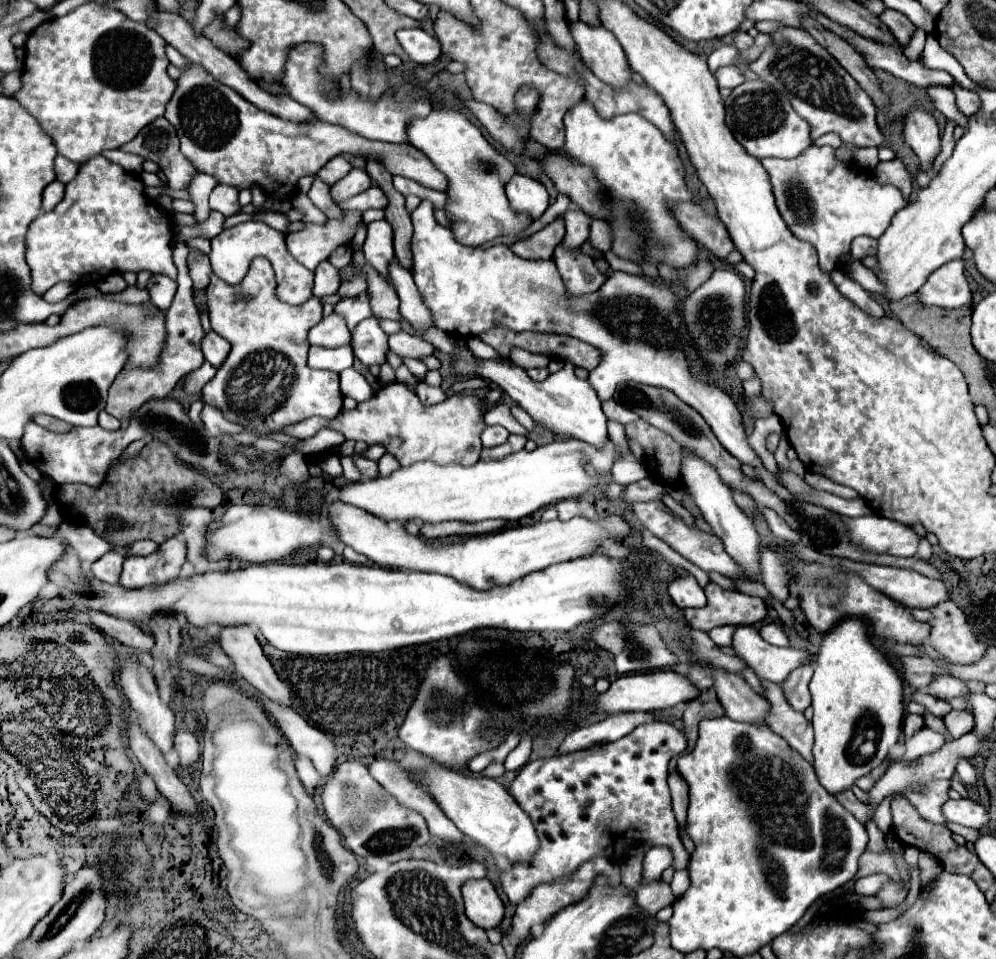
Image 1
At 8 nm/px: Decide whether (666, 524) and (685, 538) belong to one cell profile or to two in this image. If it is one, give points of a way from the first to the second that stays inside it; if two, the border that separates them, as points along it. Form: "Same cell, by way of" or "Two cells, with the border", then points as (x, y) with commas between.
Same cell, by way of (677, 528)

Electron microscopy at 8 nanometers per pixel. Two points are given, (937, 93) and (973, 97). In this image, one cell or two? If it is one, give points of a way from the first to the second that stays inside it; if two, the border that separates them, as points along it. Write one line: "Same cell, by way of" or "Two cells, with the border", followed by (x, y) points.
Two cells, with the border (952, 89), (954, 95), (956, 96), (956, 103), (959, 107), (959, 110), (966, 117), (969, 118)

